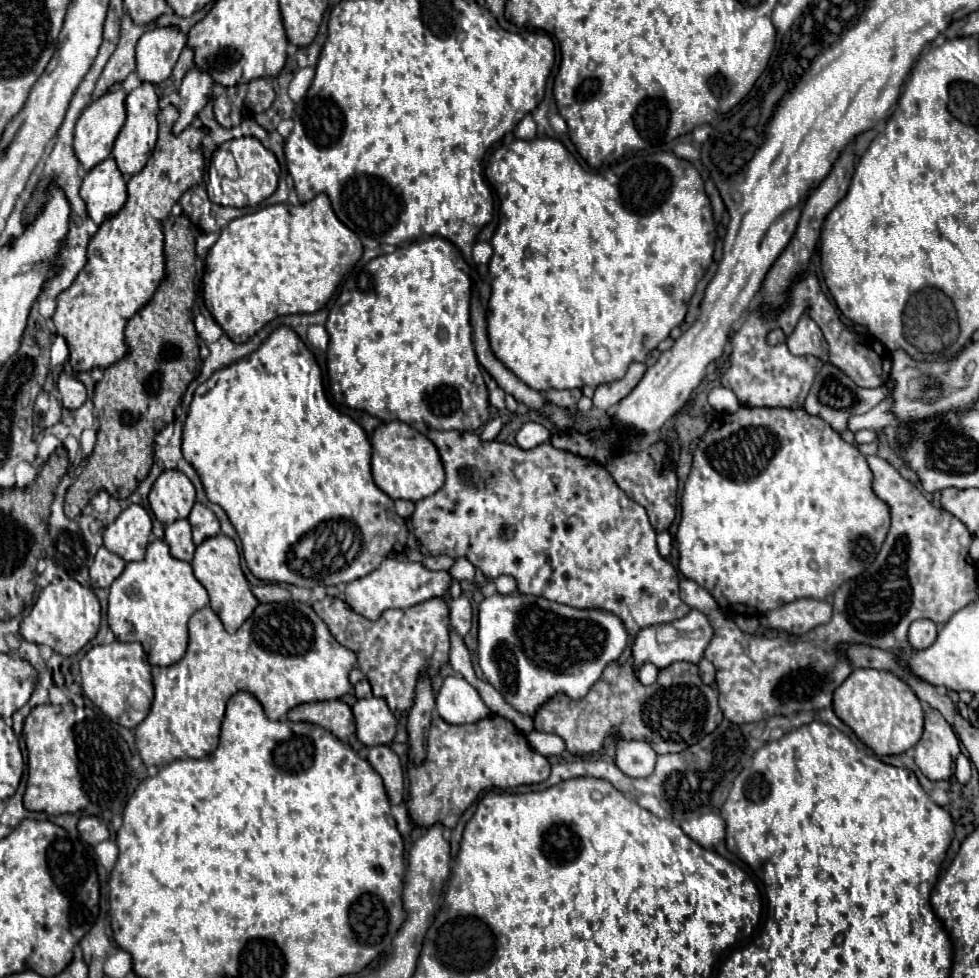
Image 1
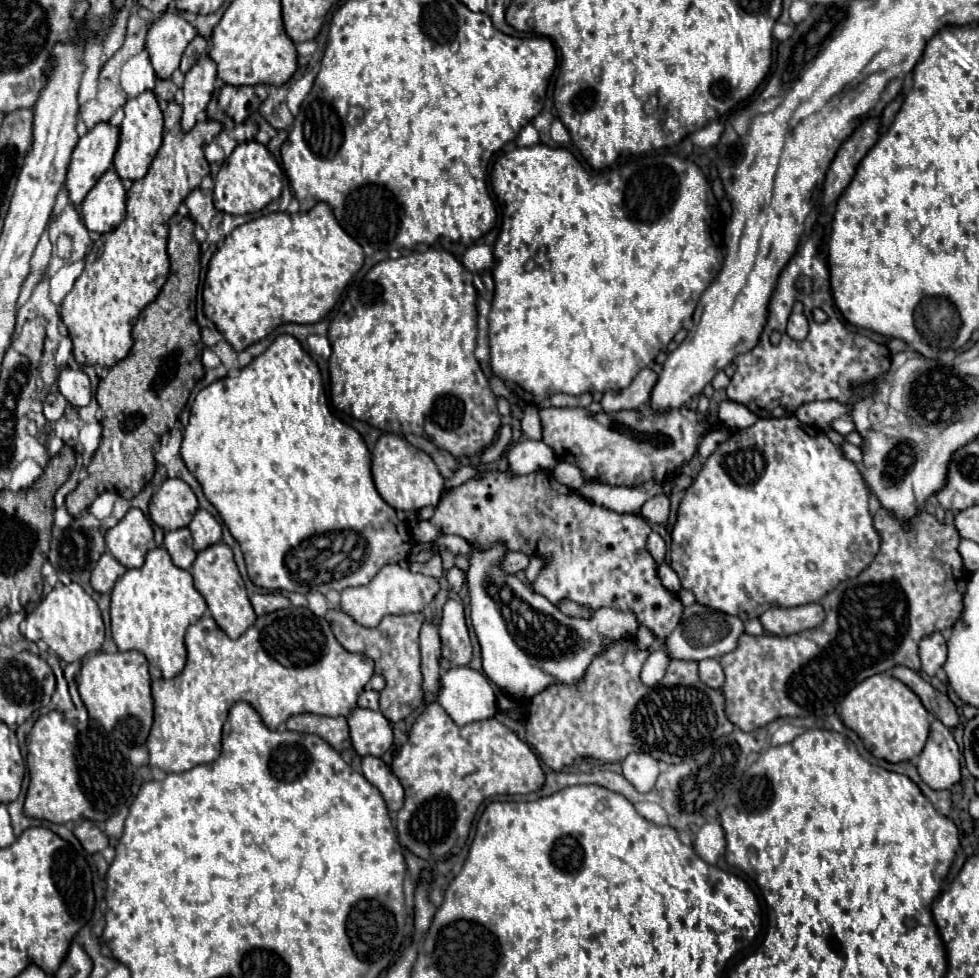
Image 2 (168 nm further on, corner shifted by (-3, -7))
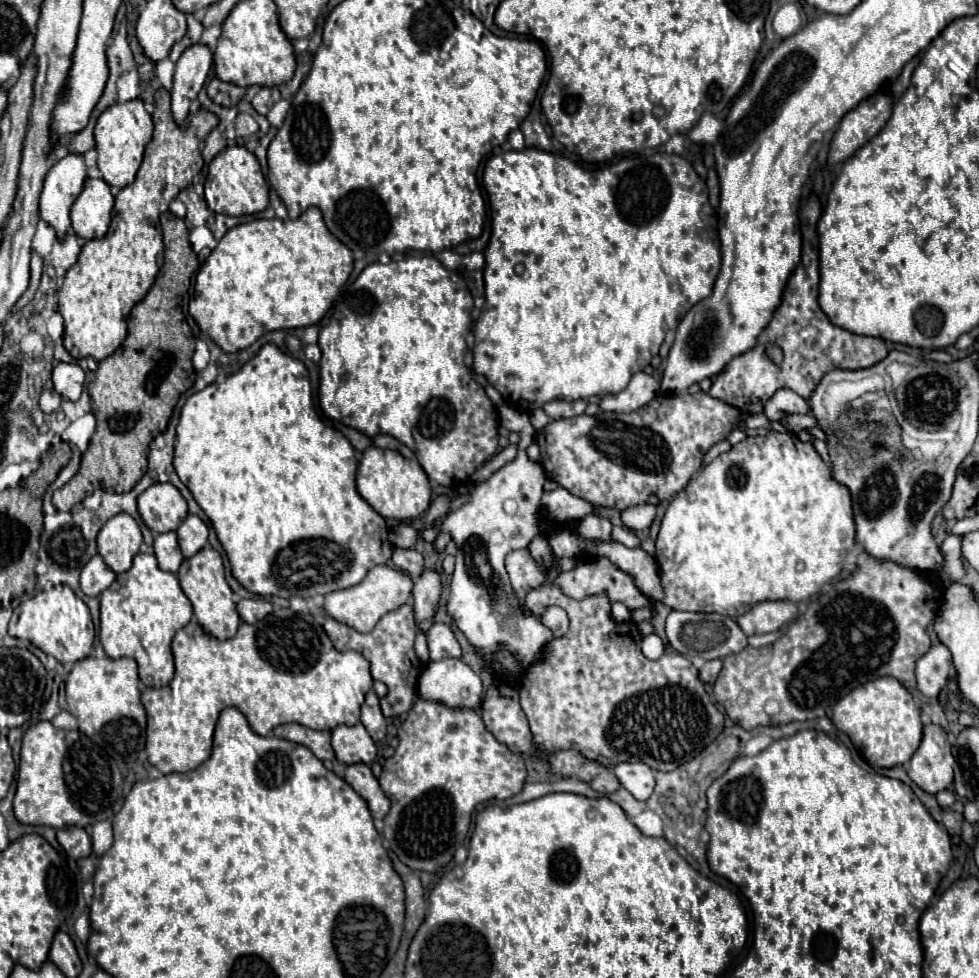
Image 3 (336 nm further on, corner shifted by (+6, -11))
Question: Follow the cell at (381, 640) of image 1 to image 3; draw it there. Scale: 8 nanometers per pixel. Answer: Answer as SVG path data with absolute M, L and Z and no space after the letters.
M404 604L398 610L388 612L386 616L382 616L378 626L368 634L360 634L354 628L336 622L330 616L324 620L324 630L326 630L326 634L332 640L336 650L340 650L340 652L356 650L356 652L360 652L370 662L372 678L386 684L388 694L384 698L380 698L380 708L382 708L382 714L386 718L400 716L400 714L404 714L412 708L412 704L416 700L416 684L418 684L418 676L420 676L420 670L422 670L422 662L418 660L418 656L414 652L414 638L416 638L418 628L416 628L414 612L412 612L410 604Z

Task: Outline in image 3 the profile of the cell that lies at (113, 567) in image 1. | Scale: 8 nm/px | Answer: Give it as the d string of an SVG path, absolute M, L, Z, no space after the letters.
M96 554L80 574L80 588L86 596L98 596L102 590L106 590L116 580L116 574L104 564L102 556Z

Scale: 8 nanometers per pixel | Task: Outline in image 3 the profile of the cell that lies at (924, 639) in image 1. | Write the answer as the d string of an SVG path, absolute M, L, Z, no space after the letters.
M934 644L926 654L918 658L916 664L918 690L924 696L936 698L948 680L950 668L952 668L952 656L948 648L942 644Z

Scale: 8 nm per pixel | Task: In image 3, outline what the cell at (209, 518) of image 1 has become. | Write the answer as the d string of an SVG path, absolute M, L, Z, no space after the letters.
M188 514L188 518L180 524L176 534L178 534L178 544L184 558L194 556L208 542L208 526L194 514Z

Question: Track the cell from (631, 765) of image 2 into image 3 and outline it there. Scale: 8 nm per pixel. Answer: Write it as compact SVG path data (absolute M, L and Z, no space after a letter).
M642 762L636 764L618 764L614 766L614 774L618 782L636 798L636 800L648 800L654 790L654 772Z

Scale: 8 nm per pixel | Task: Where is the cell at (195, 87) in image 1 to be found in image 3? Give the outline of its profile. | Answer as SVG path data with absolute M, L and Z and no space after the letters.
M202 44L190 46L176 62L174 90L172 90L172 114L178 126L184 124L188 116L188 108L192 100L196 100L198 92L202 90L210 66L212 66L212 52Z

